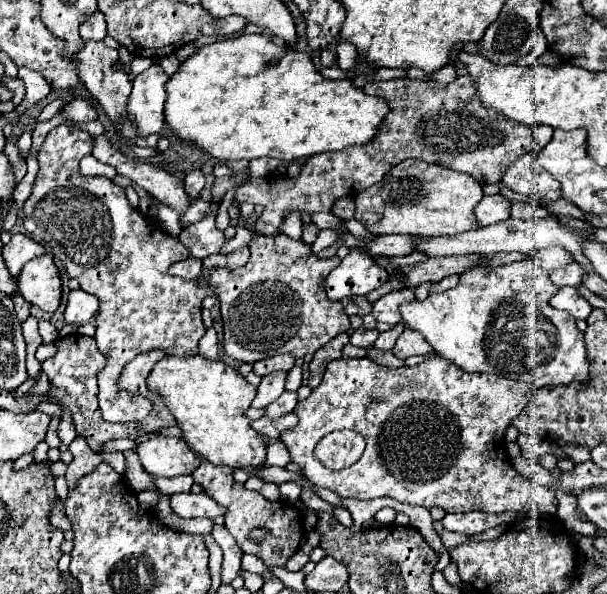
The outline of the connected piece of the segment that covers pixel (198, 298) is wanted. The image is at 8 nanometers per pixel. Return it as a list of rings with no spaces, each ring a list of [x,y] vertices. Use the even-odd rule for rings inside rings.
[[[56,126],[50,130],[48,138],[40,146],[38,162],[40,170],[32,184],[32,194],[24,202],[24,228],[28,234],[34,234],[46,248],[52,248],[52,256],[62,260],[68,274],[80,282],[84,292],[98,296],[100,312],[96,314],[96,342],[98,350],[106,356],[106,368],[98,372],[98,402],[104,420],[108,422],[132,422],[142,420],[152,410],[152,402],[144,396],[132,394],[118,386],[122,368],[138,354],[148,350],[168,350],[172,356],[190,356],[198,354],[198,340],[204,336],[206,328],[202,324],[202,300],[206,296],[214,296],[208,286],[208,276],[212,270],[204,270],[200,274],[200,284],[192,280],[180,280],[168,274],[168,268],[178,262],[178,258],[186,258],[188,250],[172,240],[168,234],[160,232],[160,226],[154,220],[146,220],[136,208],[130,206],[124,188],[116,186],[108,178],[98,176],[82,176],[78,170],[78,162],[82,156],[92,152],[92,136],[86,130],[74,126]]]

